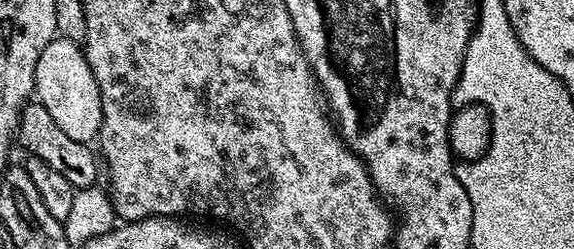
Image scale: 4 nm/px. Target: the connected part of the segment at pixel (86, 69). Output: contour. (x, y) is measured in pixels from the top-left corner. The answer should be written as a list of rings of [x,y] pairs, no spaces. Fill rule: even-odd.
[[[56,36],[41,50],[36,64],[34,91],[37,101],[72,140],[88,144],[97,137],[103,118],[99,85],[79,43]]]

